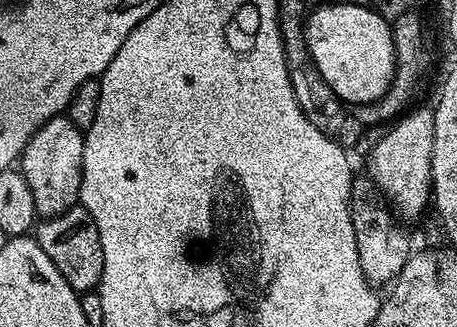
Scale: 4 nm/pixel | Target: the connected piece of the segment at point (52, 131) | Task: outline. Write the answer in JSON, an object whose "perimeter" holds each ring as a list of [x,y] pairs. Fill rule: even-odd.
{"perimeter":[[[60,117],[49,120],[23,150],[21,170],[33,193],[36,216],[64,215],[70,207],[79,203],[83,180],[83,137],[84,132],[70,118]]]}

